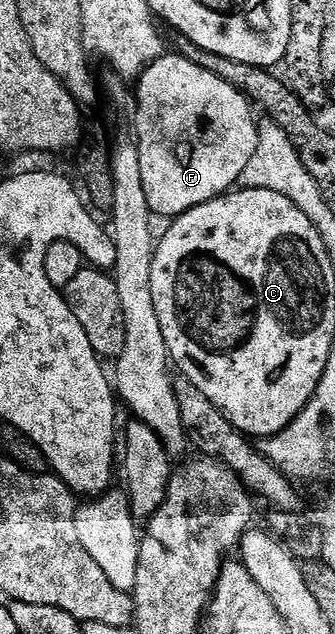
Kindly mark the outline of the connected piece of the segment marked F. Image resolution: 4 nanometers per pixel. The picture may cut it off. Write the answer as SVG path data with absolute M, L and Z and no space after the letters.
M165 53L144 68L138 82L135 84L134 94L136 96L136 109L134 112L136 124L134 124L134 130L138 137L140 156L142 157L142 185L146 185L146 201L153 216L168 215L167 217L175 217L185 215L190 209L194 209L211 199L218 198L219 195L233 190L239 184L242 169L246 169L246 165L250 165L250 157L254 157L254 149L258 149L258 115L244 92L227 83L222 77L210 73L210 69L202 69L202 65L190 61L185 55Z

